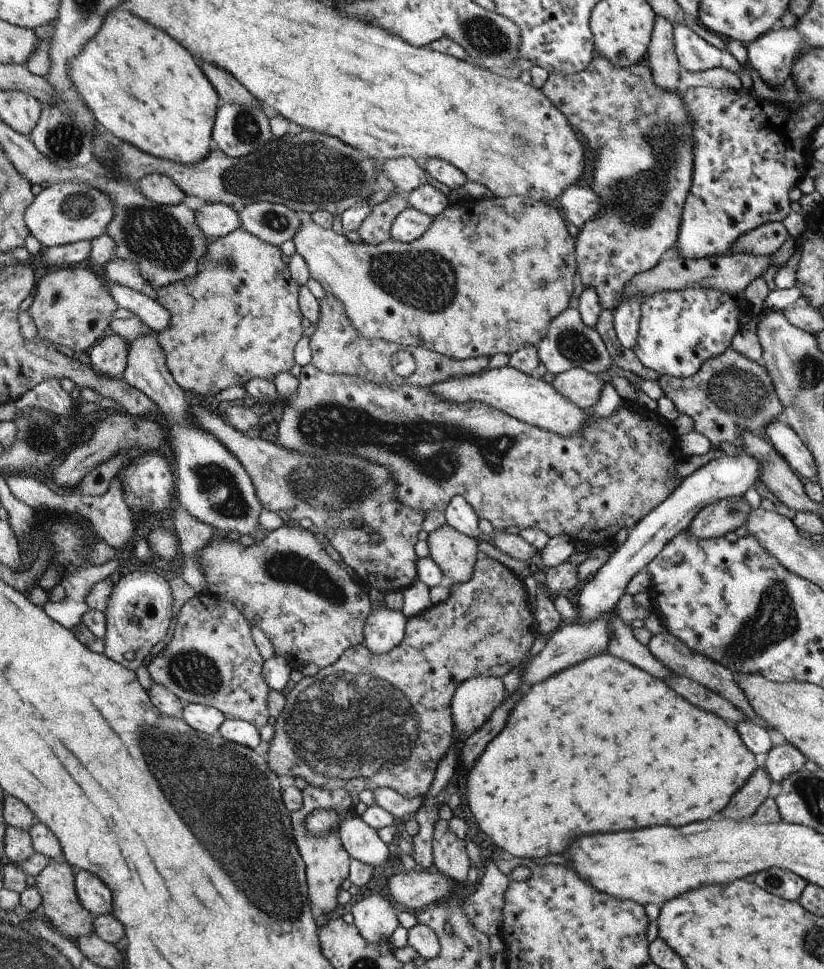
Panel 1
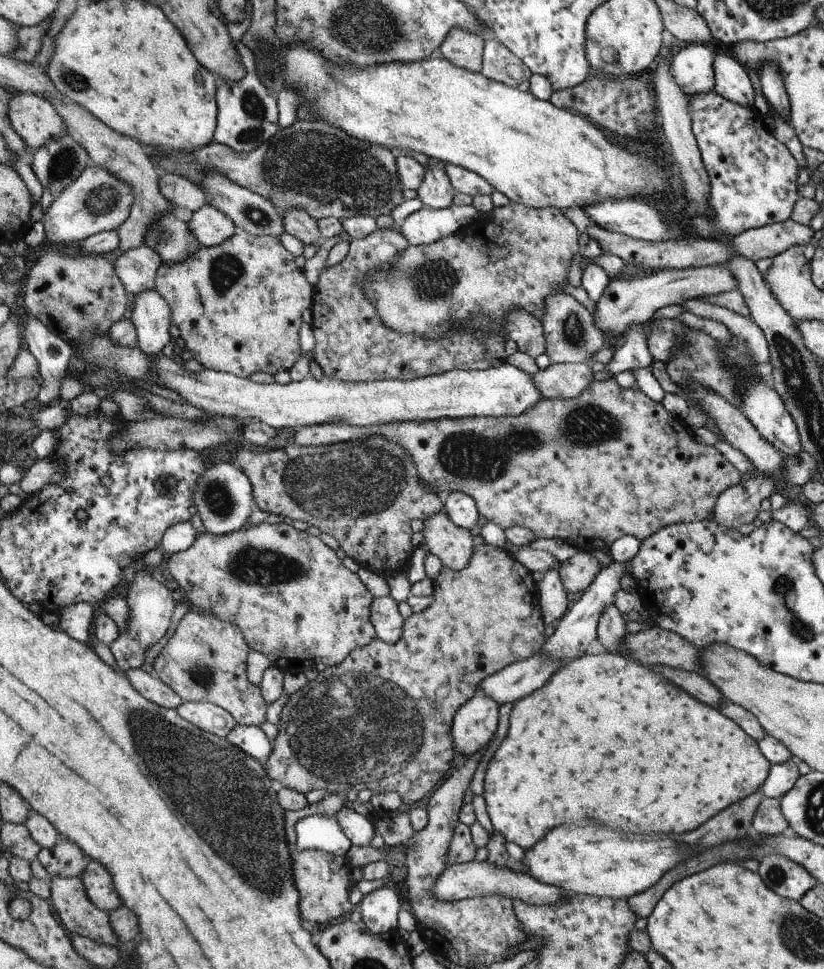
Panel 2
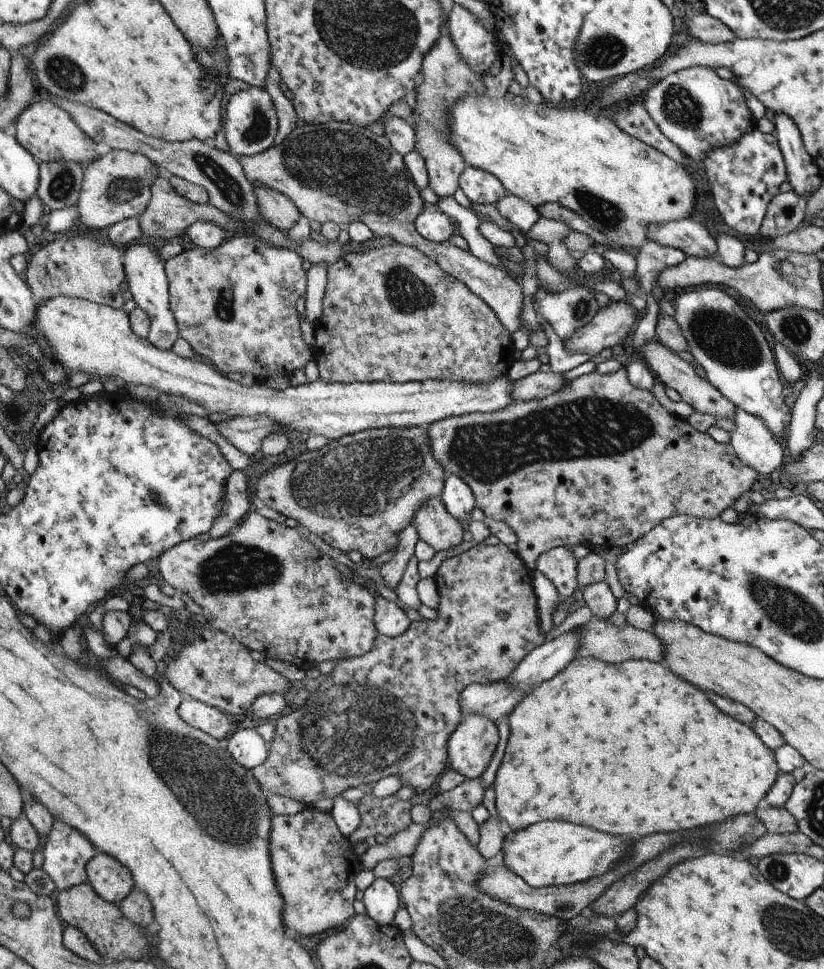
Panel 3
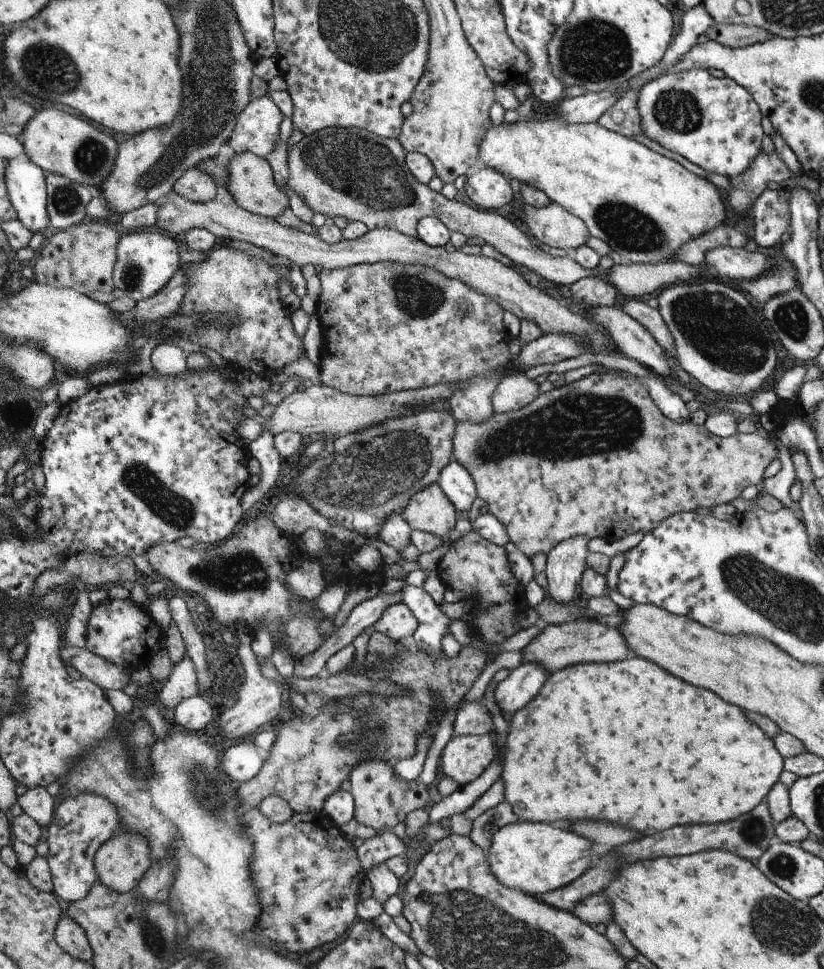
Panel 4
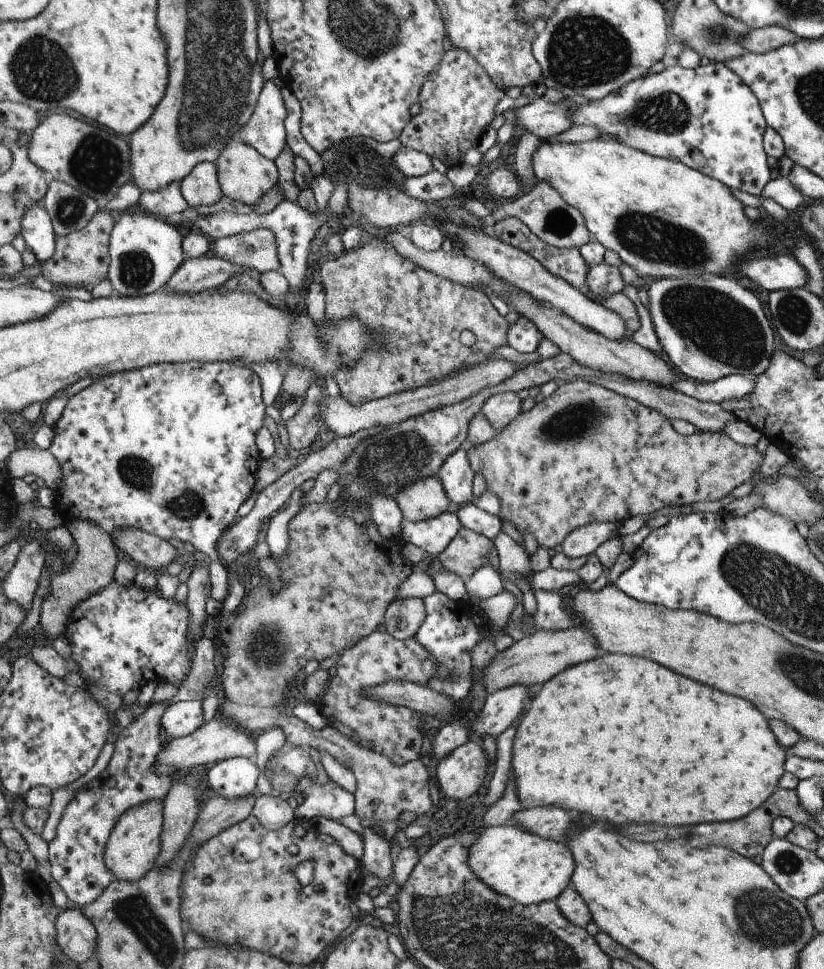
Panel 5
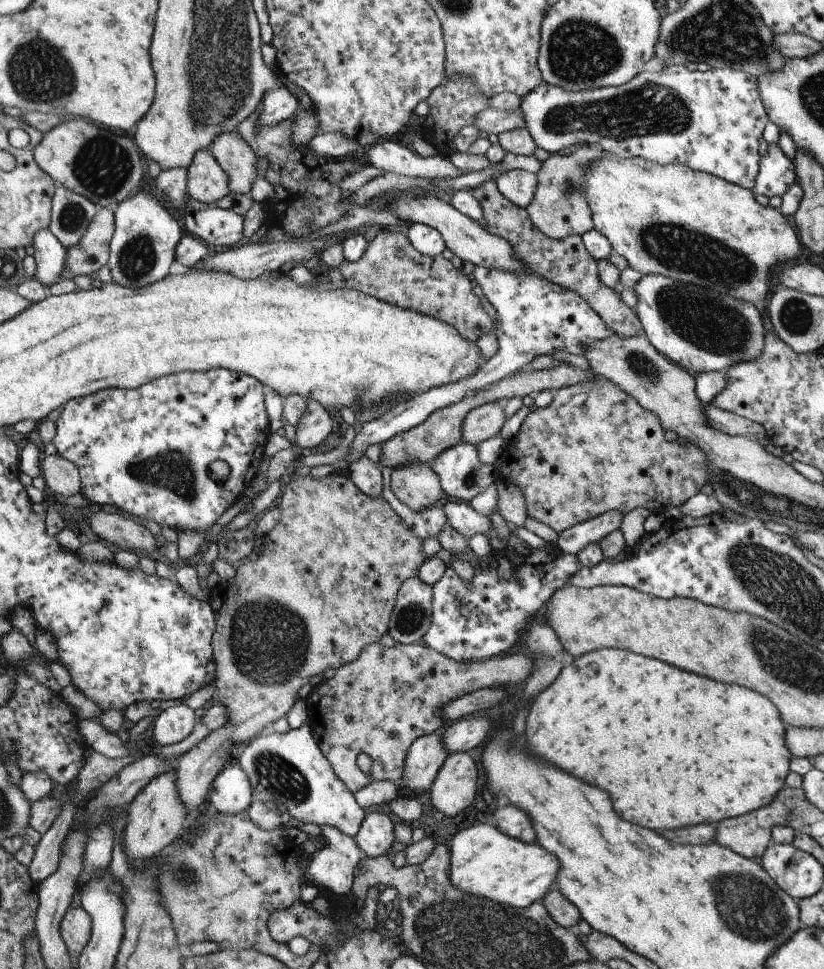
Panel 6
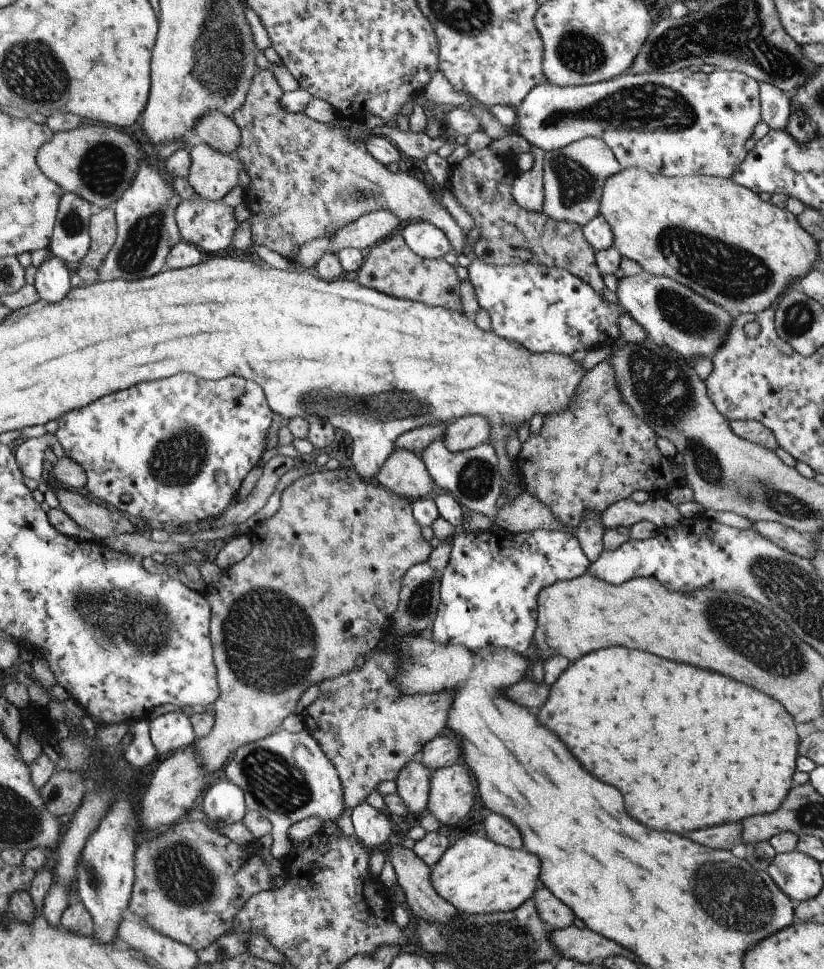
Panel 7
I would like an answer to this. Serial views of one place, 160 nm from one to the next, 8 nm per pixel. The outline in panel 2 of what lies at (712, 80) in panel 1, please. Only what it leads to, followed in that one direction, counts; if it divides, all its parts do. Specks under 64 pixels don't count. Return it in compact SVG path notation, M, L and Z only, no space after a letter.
M728 53L714 57L715 92L743 107L754 108L754 88L746 69Z

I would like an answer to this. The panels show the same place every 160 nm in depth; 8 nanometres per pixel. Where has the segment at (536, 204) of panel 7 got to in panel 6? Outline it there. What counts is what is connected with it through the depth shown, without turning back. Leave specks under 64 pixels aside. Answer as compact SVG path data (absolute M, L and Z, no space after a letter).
M512 169L498 175L495 182L498 190L516 206L526 208L535 197L538 184L537 173L524 169Z

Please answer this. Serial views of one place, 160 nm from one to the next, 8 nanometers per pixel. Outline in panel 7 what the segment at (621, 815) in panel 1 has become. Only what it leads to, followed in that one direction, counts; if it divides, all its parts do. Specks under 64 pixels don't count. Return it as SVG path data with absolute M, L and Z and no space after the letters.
M628 648L598 649L585 654L578 661L573 661L558 680L550 687L548 702L542 706L540 722L550 730L556 730L564 744L584 762L586 770L592 770L596 778L624 790L624 800L628 802L628 814L644 826L652 826L656 832L668 830L676 834L688 834L692 830L724 824L724 822L741 822L746 817L763 815L774 812L786 800L792 788L792 776L796 772L796 758L798 758L798 734L794 726L794 718L783 703L778 702L771 695L762 694L760 690L736 682L728 676L718 672L710 672L696 666L686 666L680 662L670 662L658 658L654 654L642 650L628 650Z

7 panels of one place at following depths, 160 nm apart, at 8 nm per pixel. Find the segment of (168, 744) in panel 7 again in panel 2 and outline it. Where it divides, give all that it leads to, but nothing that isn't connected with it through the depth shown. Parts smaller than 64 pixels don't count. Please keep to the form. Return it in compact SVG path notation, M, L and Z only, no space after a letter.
M183 701L177 710L184 720L223 739L237 725L227 710L206 701Z

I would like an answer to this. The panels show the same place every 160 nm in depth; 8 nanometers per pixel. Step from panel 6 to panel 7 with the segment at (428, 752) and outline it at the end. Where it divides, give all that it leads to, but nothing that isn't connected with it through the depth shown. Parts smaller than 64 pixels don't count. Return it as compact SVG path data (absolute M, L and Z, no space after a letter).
M414 755L395 780L397 793L407 806L407 812L417 818L416 823L427 808L431 776L432 771L421 763L418 755Z

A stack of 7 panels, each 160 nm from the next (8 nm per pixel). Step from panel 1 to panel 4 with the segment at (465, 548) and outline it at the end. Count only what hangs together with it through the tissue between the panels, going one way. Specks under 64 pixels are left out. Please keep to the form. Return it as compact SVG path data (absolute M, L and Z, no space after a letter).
M437 482L416 493L401 515L412 531L429 532L444 540L457 521L454 503Z

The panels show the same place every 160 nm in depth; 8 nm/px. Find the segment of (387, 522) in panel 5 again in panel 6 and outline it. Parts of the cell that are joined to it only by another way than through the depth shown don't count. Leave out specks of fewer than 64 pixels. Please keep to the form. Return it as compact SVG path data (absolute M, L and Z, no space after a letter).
M362 455L356 459L348 469L351 479L364 494L371 497L382 497L382 471L381 467Z

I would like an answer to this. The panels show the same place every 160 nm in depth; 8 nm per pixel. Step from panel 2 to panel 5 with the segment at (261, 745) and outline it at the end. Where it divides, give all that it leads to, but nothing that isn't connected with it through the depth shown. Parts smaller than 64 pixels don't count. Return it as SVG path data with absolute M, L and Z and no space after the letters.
M237 756L214 764L205 784L210 784L220 797L235 801L256 793L258 774L253 759Z

